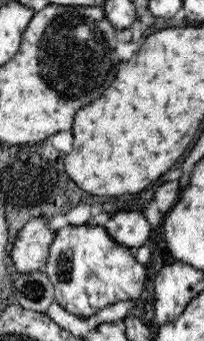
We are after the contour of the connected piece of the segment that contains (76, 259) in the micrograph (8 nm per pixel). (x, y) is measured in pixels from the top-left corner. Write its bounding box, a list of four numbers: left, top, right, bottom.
[43,225,147,319]

